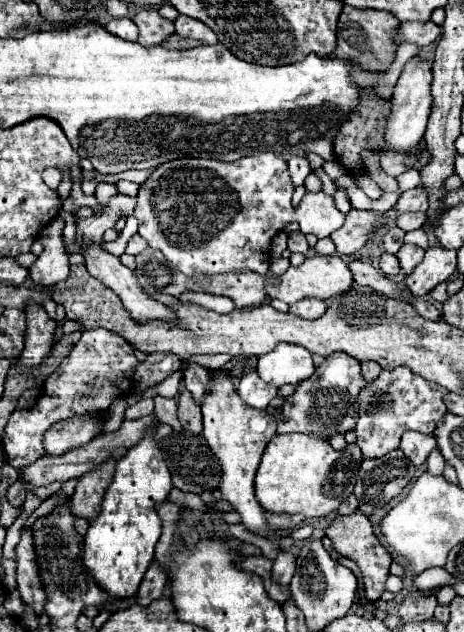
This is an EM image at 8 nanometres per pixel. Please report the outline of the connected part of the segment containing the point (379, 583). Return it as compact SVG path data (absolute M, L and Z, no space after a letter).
M354 512L354 514L348 514L348 516L338 516L326 528L326 536L332 540L332 544L334 544L338 554L346 554L362 570L362 578L364 578L364 586L366 586L366 598L372 600L372 602L378 600L380 594L384 592L384 582L386 582L386 576L390 572L392 558L390 558L388 550L374 536L370 520L364 514L360 514L360 512Z

